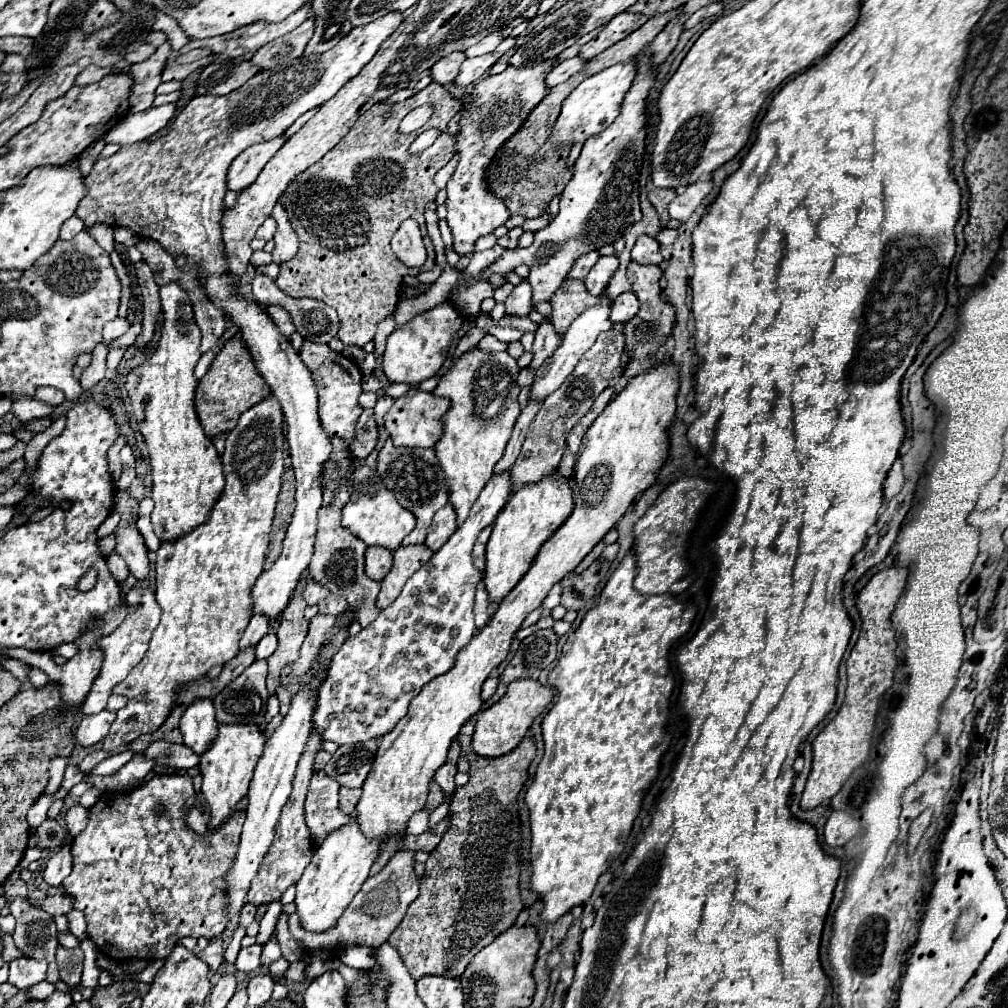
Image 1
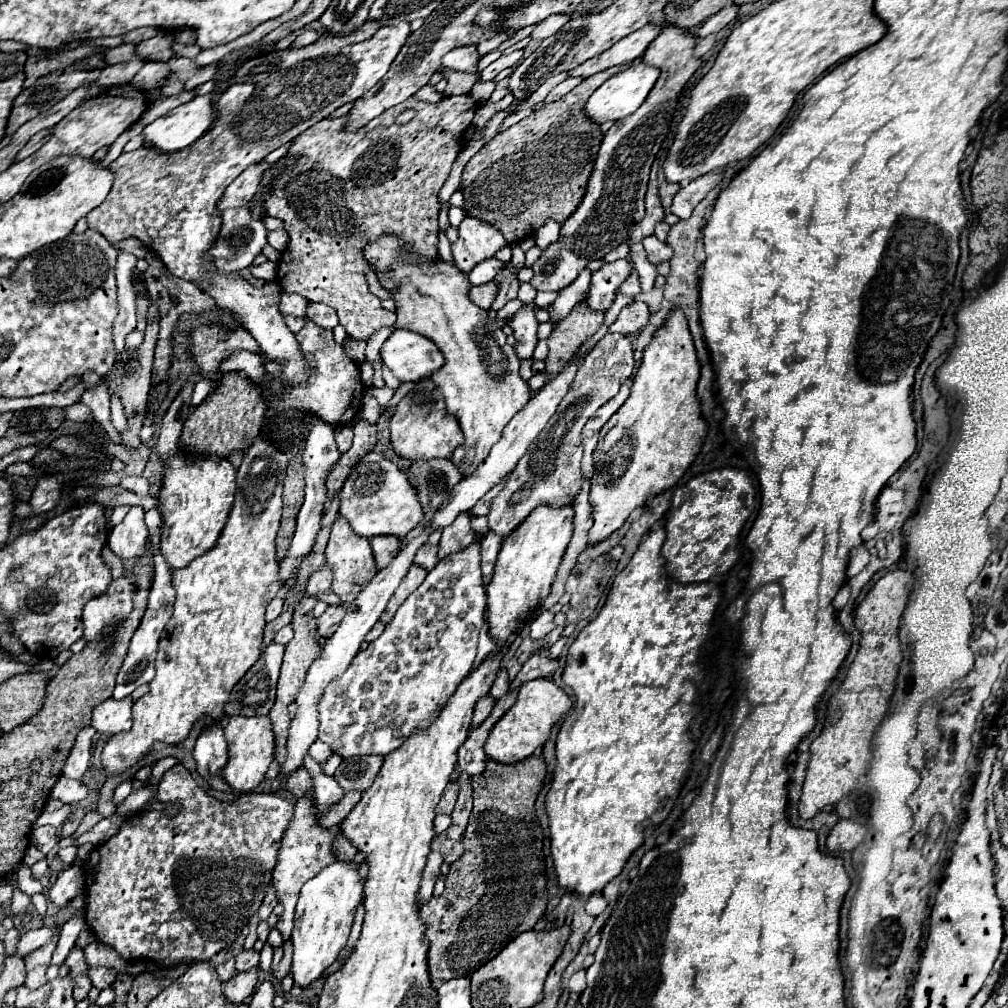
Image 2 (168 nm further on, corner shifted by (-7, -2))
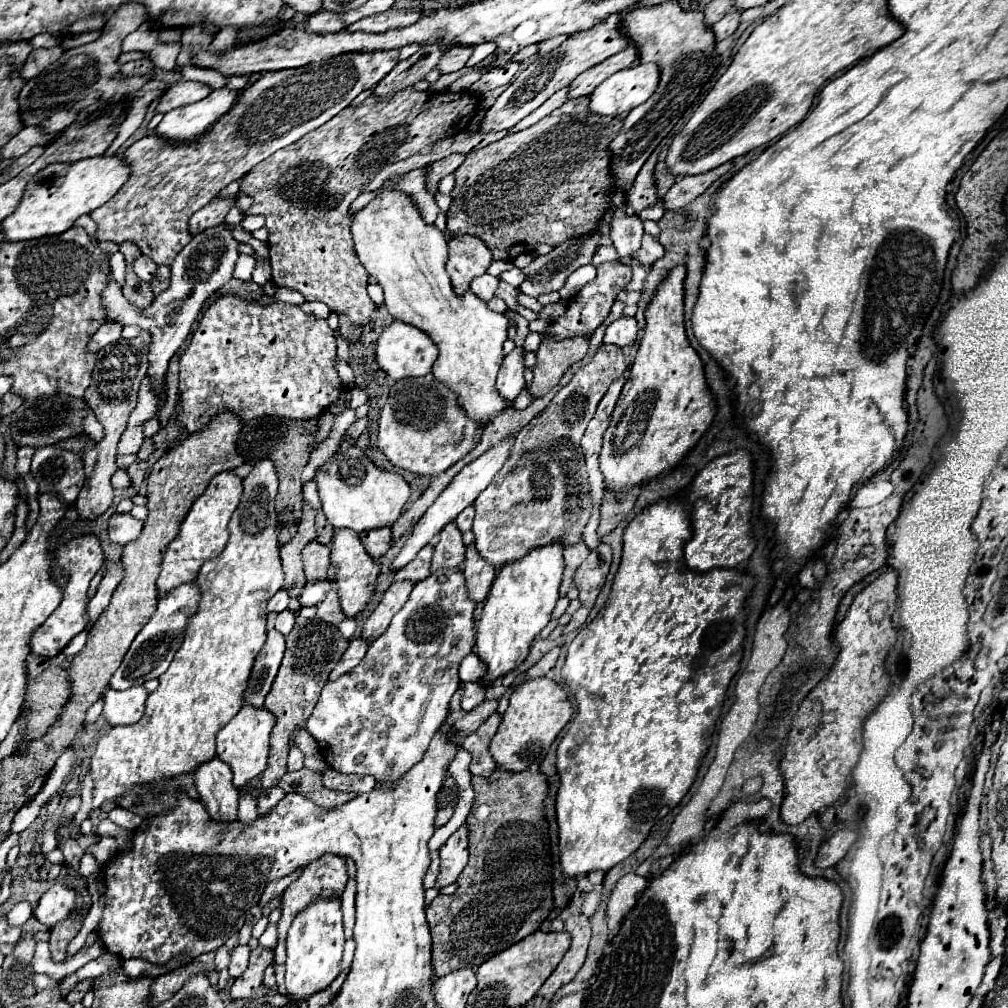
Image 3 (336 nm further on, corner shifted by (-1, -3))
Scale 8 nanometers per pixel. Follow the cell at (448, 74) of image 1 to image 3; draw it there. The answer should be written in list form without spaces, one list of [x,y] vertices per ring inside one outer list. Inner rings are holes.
[[[454,46],[454,48],[446,50],[444,56],[440,58],[438,70],[440,70],[442,74],[458,72],[460,68],[466,66],[466,62],[468,62],[470,56],[472,56],[472,48],[470,48],[470,46]]]

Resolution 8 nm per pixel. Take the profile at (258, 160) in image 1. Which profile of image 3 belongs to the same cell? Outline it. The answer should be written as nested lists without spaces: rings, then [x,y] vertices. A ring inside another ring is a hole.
[[[212,200],[210,204],[206,204],[204,208],[200,208],[192,218],[190,218],[190,224],[188,224],[188,232],[192,236],[196,234],[202,234],[204,230],[212,228],[212,226],[218,226],[224,222],[224,216],[228,214],[228,210],[232,208],[234,200]]]

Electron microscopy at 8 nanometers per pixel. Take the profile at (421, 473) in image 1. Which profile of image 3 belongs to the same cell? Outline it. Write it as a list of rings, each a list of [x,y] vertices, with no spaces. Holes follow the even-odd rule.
[[[424,548],[424,550],[420,550],[418,556],[416,556],[408,566],[404,566],[402,570],[396,572],[394,582],[410,580],[412,584],[418,584],[418,582],[422,582],[424,578],[428,578],[428,576],[430,576],[430,558],[432,558],[432,550],[434,550],[434,548]]]

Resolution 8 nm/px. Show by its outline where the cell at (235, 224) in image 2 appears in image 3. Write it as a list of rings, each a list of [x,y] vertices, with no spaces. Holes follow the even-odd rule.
[[[224,224],[214,226],[196,238],[190,240],[190,244],[184,246],[184,250],[174,258],[170,270],[170,286],[154,298],[154,302],[144,310],[134,310],[130,302],[122,296],[120,286],[116,286],[112,274],[108,274],[108,286],[104,288],[104,310],[106,318],[116,318],[120,324],[138,324],[142,330],[148,330],[152,334],[150,342],[150,354],[148,354],[148,378],[150,388],[156,394],[158,406],[164,404],[166,392],[164,392],[164,380],[170,358],[180,350],[184,340],[188,338],[192,324],[208,300],[220,286],[224,286],[232,278],[232,270],[238,260],[238,242],[232,238],[232,232],[226,230]]]

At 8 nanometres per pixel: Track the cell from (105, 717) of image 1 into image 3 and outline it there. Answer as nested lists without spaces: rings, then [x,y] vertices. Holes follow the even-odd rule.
[[[144,686],[128,690],[108,690],[104,696],[104,718],[110,726],[136,724],[144,716],[144,702],[148,690]]]

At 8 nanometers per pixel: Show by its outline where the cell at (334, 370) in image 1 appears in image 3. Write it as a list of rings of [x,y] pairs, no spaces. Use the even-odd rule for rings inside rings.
[[[222,296],[208,306],[198,328],[194,330],[186,352],[180,358],[180,412],[178,422],[188,434],[202,430],[220,412],[234,412],[240,420],[252,420],[258,416],[278,416],[292,420],[310,420],[316,414],[328,410],[346,388],[334,368],[336,338],[326,320],[312,318],[300,310],[300,306],[272,302],[260,306],[240,296]]]

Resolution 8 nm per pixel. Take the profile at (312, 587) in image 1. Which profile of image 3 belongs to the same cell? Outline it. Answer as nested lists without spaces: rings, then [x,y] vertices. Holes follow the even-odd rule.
[[[312,540],[310,544],[304,546],[302,558],[304,558],[304,570],[306,570],[308,580],[326,578],[326,570],[330,564],[330,546],[324,546]]]

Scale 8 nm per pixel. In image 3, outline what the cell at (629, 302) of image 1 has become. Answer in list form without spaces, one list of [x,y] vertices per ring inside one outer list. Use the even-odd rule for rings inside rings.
[[[618,318],[606,328],[604,344],[614,344],[618,348],[630,346],[636,340],[636,332],[638,332],[638,326],[634,318]]]

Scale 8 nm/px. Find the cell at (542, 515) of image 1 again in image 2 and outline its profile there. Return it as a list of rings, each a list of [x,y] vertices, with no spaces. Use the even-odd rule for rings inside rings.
[[[538,505],[506,541],[502,541],[498,561],[494,567],[494,577],[488,583],[488,625],[494,639],[502,645],[510,641],[514,633],[520,631],[524,621],[538,609],[538,605],[550,593],[550,585],[556,577],[558,565],[572,539],[574,531],[574,509],[564,505],[562,509],[552,509]]]

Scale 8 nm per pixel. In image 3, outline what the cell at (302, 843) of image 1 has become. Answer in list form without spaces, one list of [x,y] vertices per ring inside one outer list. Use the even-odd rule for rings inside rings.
[[[324,854],[322,858],[310,862],[308,866],[302,868],[300,878],[294,884],[290,884],[282,896],[284,902],[282,902],[282,918],[278,922],[278,944],[274,948],[274,954],[276,954],[274,962],[276,964],[284,964],[284,960],[286,960],[288,926],[292,926],[292,918],[296,918],[296,914],[300,914],[300,910],[304,910],[302,906],[310,906],[310,902],[320,898],[320,894],[336,894],[336,898],[340,898],[346,888],[346,882],[348,882],[348,874],[346,874],[346,866],[344,866],[344,858],[334,856],[334,854]]]

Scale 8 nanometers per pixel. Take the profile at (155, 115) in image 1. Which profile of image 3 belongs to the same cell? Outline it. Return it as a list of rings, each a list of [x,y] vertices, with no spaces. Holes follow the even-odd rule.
[[[214,90],[208,98],[180,106],[164,116],[158,124],[156,134],[166,138],[168,142],[190,142],[202,136],[220,116],[224,116],[238,98],[240,90]]]

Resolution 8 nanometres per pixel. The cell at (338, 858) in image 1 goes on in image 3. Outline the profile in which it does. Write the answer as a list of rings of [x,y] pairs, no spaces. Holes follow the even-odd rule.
[[[338,898],[314,900],[312,906],[302,910],[286,940],[286,996],[290,1002],[306,1002],[312,994],[326,990],[342,972],[342,950],[344,950],[344,926],[342,926],[342,908]]]

